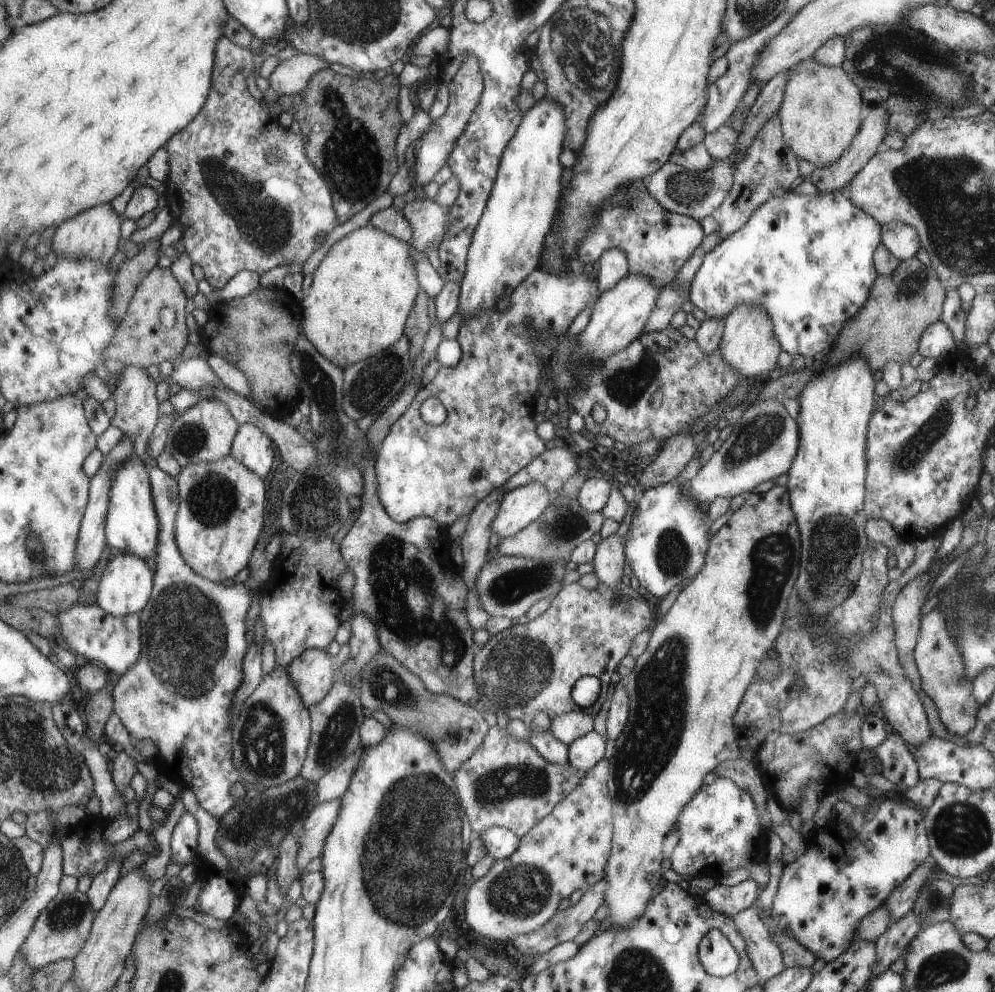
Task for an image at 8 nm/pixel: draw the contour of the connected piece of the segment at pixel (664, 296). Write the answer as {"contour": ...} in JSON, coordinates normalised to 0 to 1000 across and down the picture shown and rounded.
{"contour":[[[673,286],[665,289],[658,309],[655,310],[651,325],[647,327],[647,333],[644,336],[661,334],[668,331],[674,319],[676,319],[680,313],[684,311],[684,307],[690,302],[691,294],[678,292]]]}

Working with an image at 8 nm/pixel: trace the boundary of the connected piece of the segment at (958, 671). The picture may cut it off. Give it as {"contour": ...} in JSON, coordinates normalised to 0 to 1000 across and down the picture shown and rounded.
{"contour":[[[943,611],[925,623],[924,639],[917,658],[926,696],[940,711],[944,726],[954,739],[969,743],[979,733],[983,712],[975,685],[969,682],[968,664],[952,637],[949,618]]]}

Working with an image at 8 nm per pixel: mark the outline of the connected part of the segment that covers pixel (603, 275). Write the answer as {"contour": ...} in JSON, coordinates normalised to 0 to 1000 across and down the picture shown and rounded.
{"contour":[[[619,250],[608,253],[597,270],[601,276],[599,285],[604,295],[631,276],[631,264],[628,255]]]}

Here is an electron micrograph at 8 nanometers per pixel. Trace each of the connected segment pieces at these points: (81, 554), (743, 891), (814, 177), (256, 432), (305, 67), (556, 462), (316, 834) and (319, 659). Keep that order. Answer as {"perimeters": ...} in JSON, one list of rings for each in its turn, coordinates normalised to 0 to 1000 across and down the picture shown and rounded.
{"perimeters":[[[[124,440],[122,446],[109,458],[104,460],[104,465],[99,476],[92,481],[90,488],[90,505],[84,520],[84,526],[80,534],[80,542],[78,544],[76,554],[76,573],[82,577],[94,575],[97,567],[102,565],[106,556],[106,550],[110,550],[107,541],[108,517],[110,514],[111,500],[113,494],[113,482],[122,467],[129,462],[133,456],[133,444]]],[[[752,885],[734,894],[726,895],[721,890],[705,904],[714,916],[735,924],[757,912],[764,896],[765,894],[757,886]]],[[[879,105],[871,110],[868,123],[865,124],[864,131],[860,133],[859,139],[853,144],[853,147],[832,166],[825,166],[820,168],[811,181],[821,190],[821,195],[834,195],[843,193],[849,189],[853,181],[860,176],[860,173],[869,167],[869,164],[886,148],[886,139],[889,137],[890,123],[892,122],[892,113],[888,110],[886,105]]],[[[242,427],[234,443],[231,459],[263,483],[274,468],[271,442],[255,427]]],[[[301,53],[298,56],[280,61],[269,78],[269,85],[280,97],[301,93],[317,73],[329,64],[315,55]]],[[[568,451],[548,453],[539,460],[530,471],[524,472],[518,479],[514,479],[510,486],[504,490],[507,498],[519,490],[542,485],[555,499],[576,477],[581,475],[582,469],[578,467],[579,457],[571,455]]],[[[336,804],[326,809],[318,810],[307,825],[303,835],[303,843],[298,845],[299,856],[295,872],[299,877],[298,885],[307,875],[309,869],[322,863],[326,845],[331,841],[334,831],[337,829],[342,811],[342,804]]],[[[319,653],[307,655],[289,669],[287,676],[309,713],[321,709],[335,690],[333,665],[326,655]]]]}

